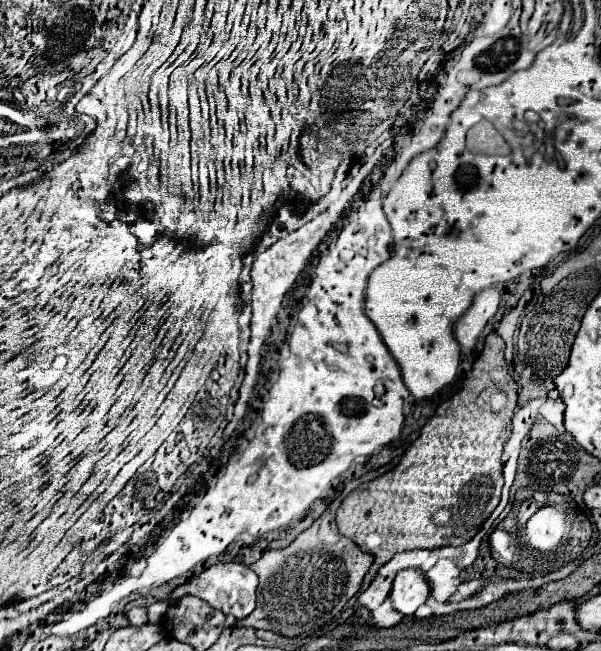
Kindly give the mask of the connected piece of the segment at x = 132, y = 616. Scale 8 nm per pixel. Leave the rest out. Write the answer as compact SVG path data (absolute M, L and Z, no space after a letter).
M133 607L127 613L127 619L131 625L145 625L147 623L147 607Z

